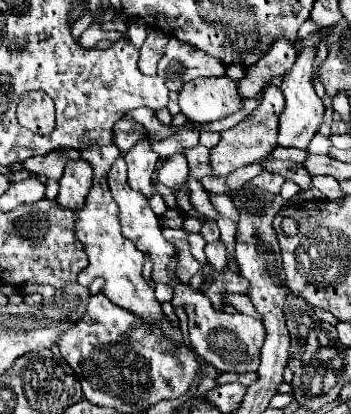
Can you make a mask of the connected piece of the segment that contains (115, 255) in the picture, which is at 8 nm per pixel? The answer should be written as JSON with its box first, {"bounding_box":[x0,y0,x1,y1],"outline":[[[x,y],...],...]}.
{"bounding_box":[74,175,182,343],"outline":[[[96,175],[96,183],[90,189],[84,207],[76,211],[76,217],[78,217],[76,225],[74,225],[76,239],[82,241],[84,251],[88,255],[88,267],[78,275],[78,283],[88,287],[94,279],[102,277],[106,281],[102,293],[112,303],[116,303],[116,305],[120,305],[124,309],[130,309],[132,313],[140,315],[148,325],[162,323],[164,337],[174,341],[174,343],[180,343],[182,341],[182,333],[178,333],[174,327],[168,325],[168,321],[166,321],[166,317],[164,317],[164,313],[160,309],[160,303],[154,297],[154,289],[142,277],[144,255],[134,247],[132,241],[128,241],[122,235],[120,219],[118,219],[118,205],[116,205],[116,201],[110,195],[110,189],[108,189],[108,183],[106,183],[104,175],[102,177]]]}

